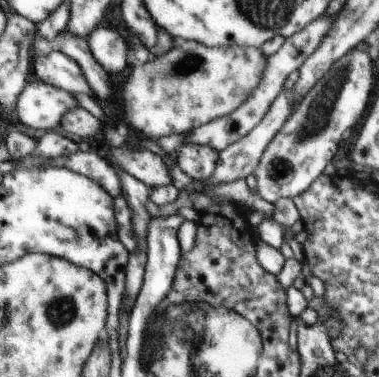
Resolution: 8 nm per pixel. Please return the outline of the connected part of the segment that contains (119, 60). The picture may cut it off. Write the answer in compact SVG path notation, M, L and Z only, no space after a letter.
M102 26L95 28L87 38L87 42L94 57L109 74L127 68L127 44L111 28Z

